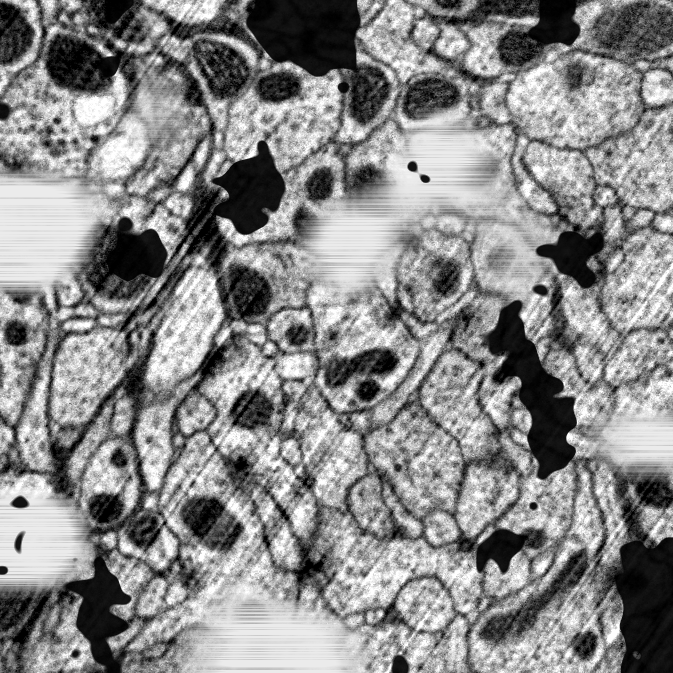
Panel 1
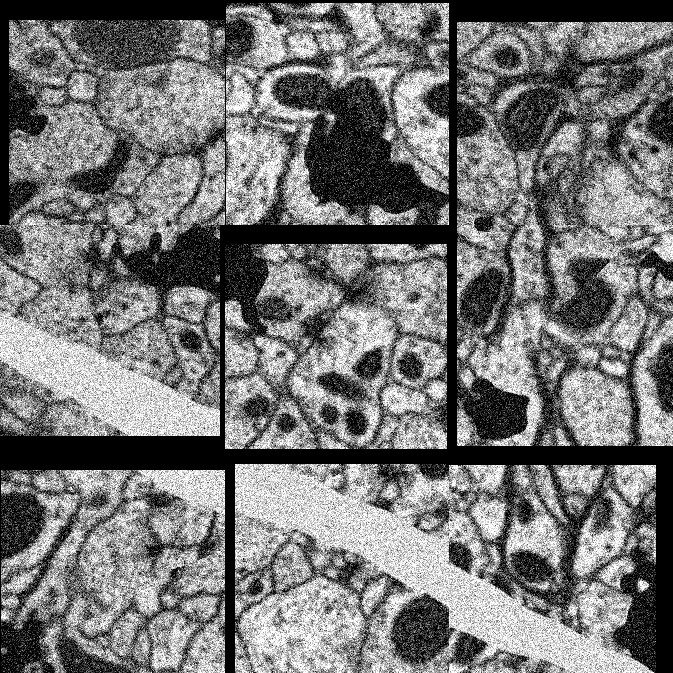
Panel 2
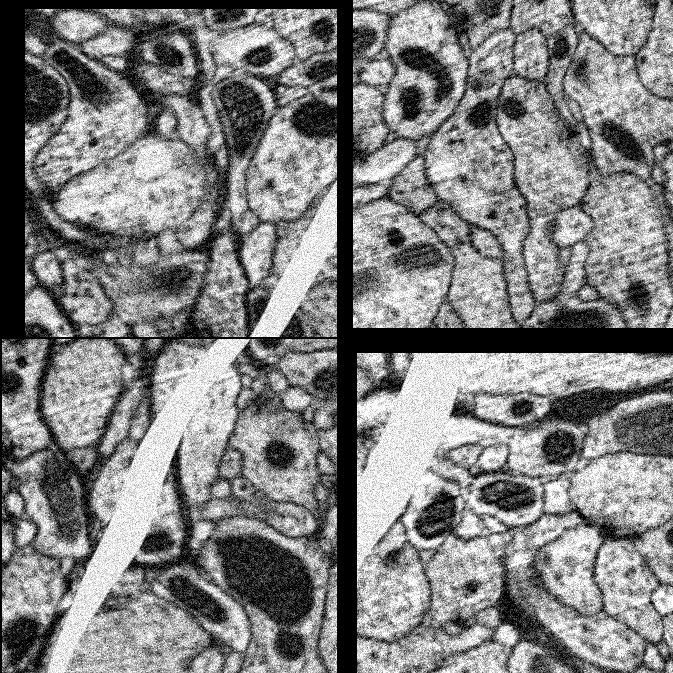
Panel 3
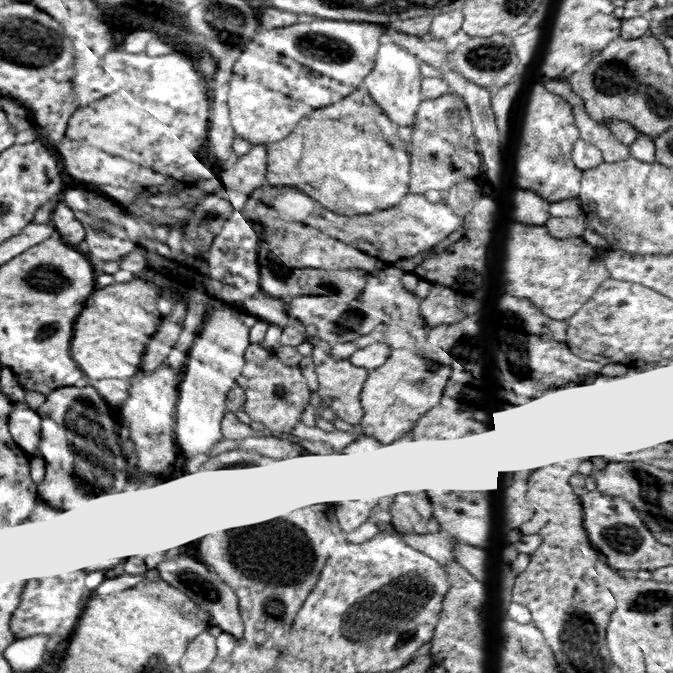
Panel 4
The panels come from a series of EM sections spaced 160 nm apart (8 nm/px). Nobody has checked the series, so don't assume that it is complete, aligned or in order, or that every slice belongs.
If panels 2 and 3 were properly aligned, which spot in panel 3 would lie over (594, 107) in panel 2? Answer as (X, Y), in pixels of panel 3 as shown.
(178, 95)

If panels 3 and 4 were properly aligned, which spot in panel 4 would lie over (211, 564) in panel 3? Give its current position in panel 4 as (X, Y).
(205, 546)

